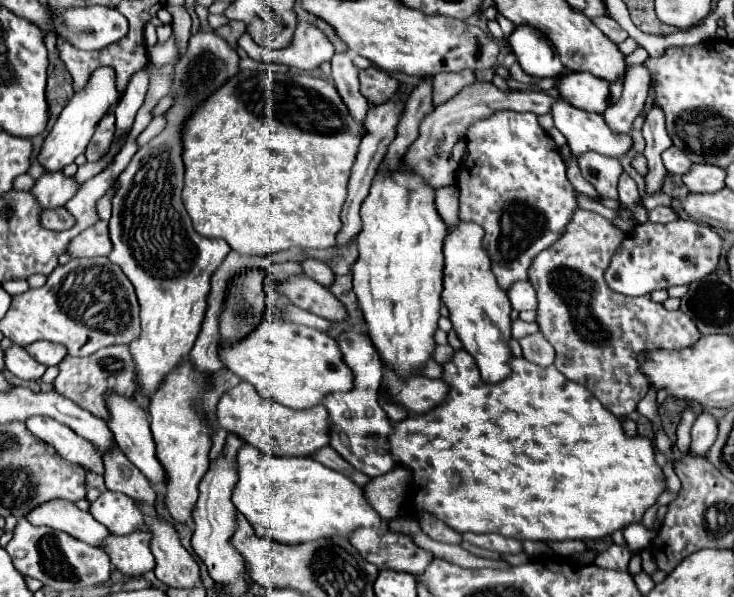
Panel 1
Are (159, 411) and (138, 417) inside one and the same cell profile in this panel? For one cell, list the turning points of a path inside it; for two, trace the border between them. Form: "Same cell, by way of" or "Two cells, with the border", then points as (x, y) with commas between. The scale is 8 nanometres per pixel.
Two cells, with the border (146, 406), (149, 412), (150, 430), (155, 440), (156, 458), (163, 464), (165, 473), (167, 473), (167, 483), (165, 484)

